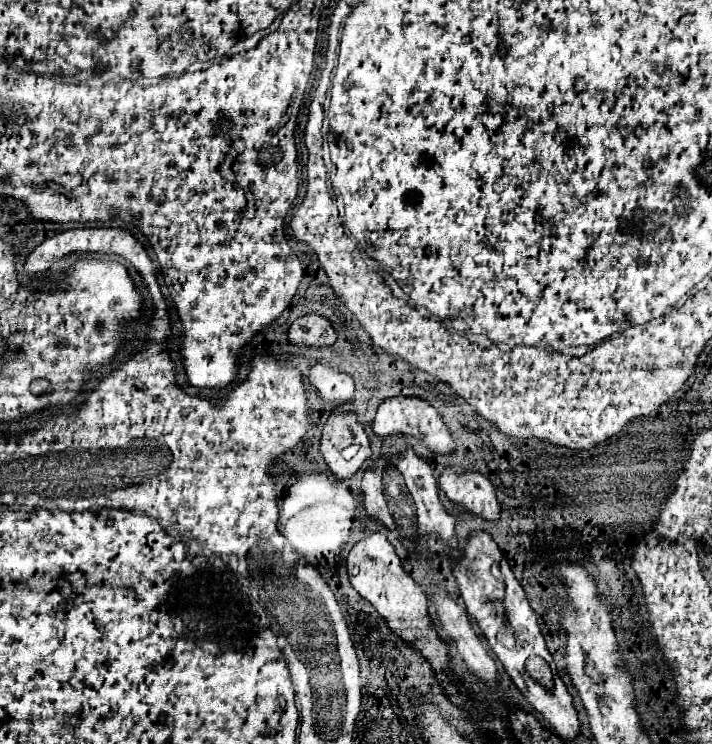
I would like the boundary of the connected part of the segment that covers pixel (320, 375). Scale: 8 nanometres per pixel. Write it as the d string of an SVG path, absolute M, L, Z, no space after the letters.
M314 365L308 375L310 385L316 389L328 409L340 407L350 401L354 393L354 381L350 375L334 371L326 365Z

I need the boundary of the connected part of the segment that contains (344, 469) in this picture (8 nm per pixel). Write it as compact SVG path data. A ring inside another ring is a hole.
M332 413L324 423L322 437L320 437L320 451L328 469L336 475L338 481L354 477L364 461L372 457L370 439L364 427L358 423L356 413ZM350 445L358 445L358 453L352 459L346 459L342 451Z

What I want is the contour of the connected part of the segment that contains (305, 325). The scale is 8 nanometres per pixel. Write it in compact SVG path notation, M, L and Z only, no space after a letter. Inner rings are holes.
M304 315L288 329L288 343L296 347L330 347L336 341L336 331L322 315Z

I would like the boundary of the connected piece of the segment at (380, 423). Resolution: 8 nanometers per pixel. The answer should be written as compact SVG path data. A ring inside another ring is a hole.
M394 397L394 399L384 401L384 403L378 407L378 413L376 413L376 417L374 417L372 431L374 431L374 435L378 435L378 437L390 437L390 435L394 435L394 433L416 437L416 439L424 441L428 449L432 449L434 453L440 453L440 455L452 455L452 453L456 451L456 443L452 441L450 429L444 425L440 413L438 413L434 407L430 407L426 401L422 401L422 399Z

